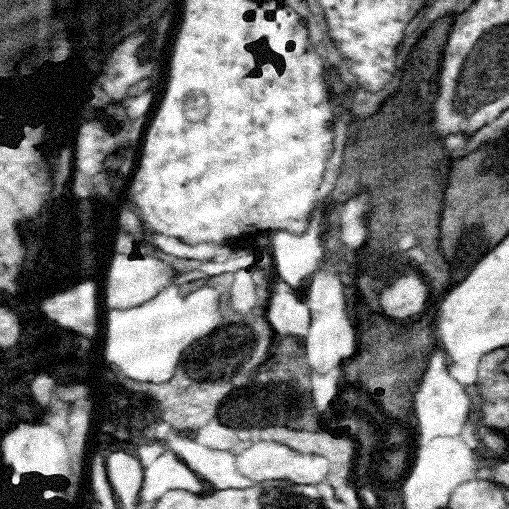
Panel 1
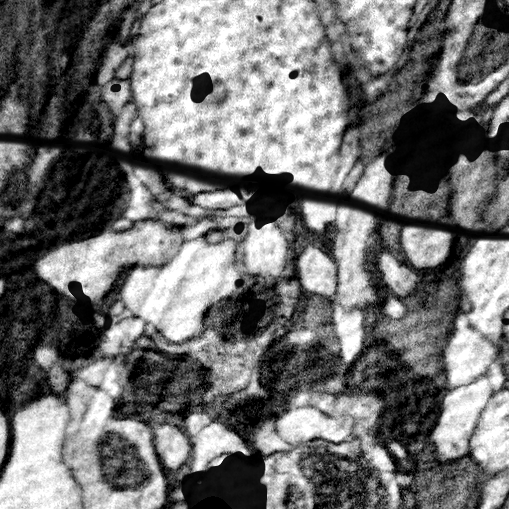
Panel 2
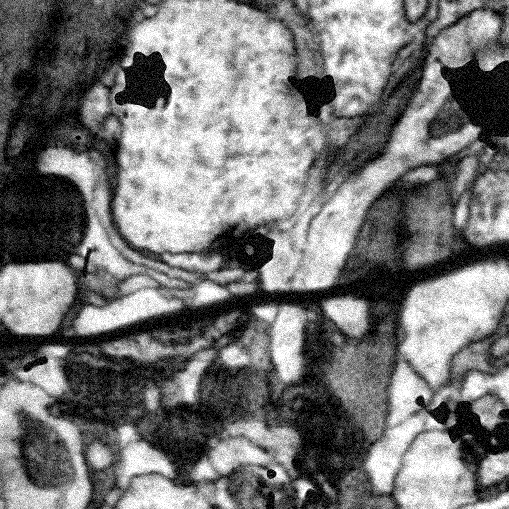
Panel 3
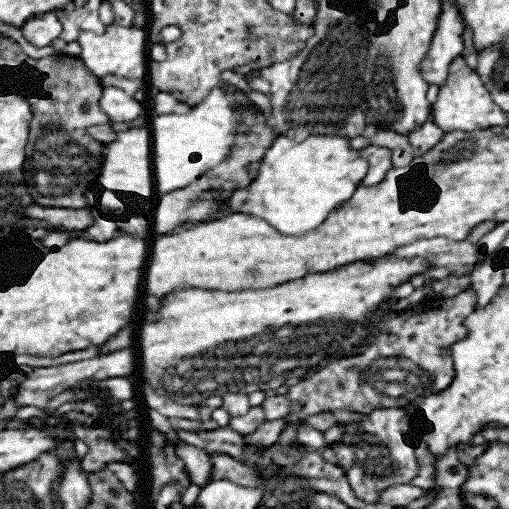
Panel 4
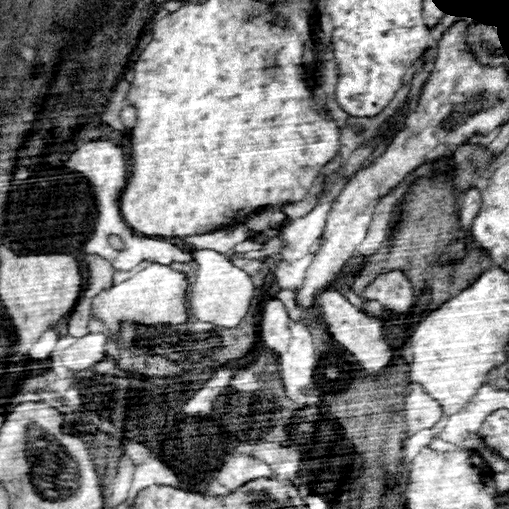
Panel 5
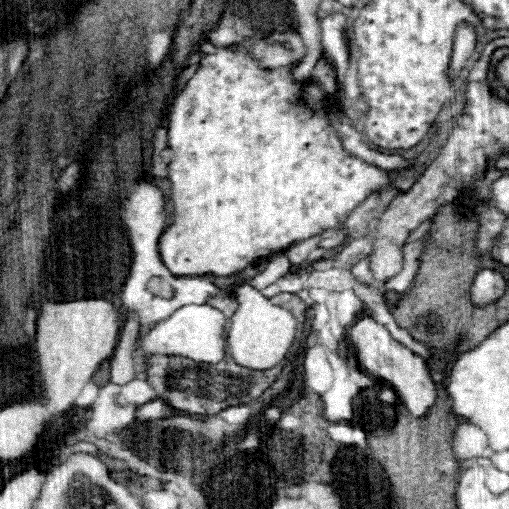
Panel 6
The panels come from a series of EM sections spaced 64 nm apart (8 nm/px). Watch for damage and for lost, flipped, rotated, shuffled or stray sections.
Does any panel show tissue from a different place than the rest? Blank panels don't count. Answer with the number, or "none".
4

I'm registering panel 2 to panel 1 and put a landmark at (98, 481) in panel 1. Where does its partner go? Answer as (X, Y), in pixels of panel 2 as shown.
(143, 452)

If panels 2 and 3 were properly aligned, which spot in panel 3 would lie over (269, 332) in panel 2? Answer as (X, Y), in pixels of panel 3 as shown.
(208, 343)

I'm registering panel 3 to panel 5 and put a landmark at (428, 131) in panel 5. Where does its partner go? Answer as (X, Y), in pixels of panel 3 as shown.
(415, 137)

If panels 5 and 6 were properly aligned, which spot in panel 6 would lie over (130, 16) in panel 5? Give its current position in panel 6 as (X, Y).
(160, 59)

